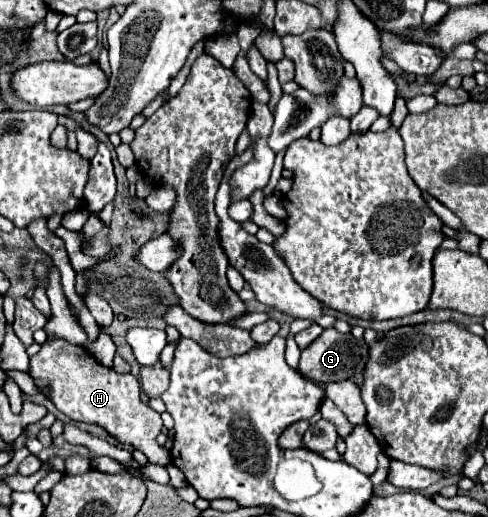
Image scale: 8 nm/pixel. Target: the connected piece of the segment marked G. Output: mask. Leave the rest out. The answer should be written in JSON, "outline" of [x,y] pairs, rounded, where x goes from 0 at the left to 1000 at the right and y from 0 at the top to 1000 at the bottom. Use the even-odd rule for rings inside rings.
{"outline":[[[684,632],[664,636],[656,656],[648,656],[639,667],[631,667],[619,687],[615,687],[615,706],[611,718],[623,721],[627,729],[643,733],[643,737],[701,737],[701,733],[717,733],[721,729],[721,710],[725,710],[725,725],[746,718],[746,706],[754,698],[754,667],[742,656],[730,656],[725,648],[705,648],[697,640],[689,640]]]}

